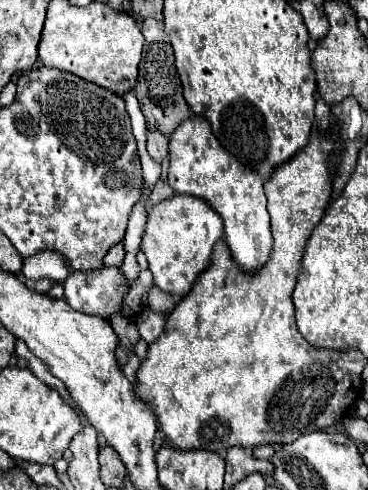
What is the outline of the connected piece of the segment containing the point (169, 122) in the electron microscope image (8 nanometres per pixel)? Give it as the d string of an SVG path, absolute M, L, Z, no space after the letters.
M149 17L143 21L141 31L145 35L145 45L143 45L143 59L139 63L139 81L135 87L135 95L147 119L147 127L157 127L163 135L169 135L181 121L185 121L191 115L191 111L181 93L181 81L175 69L173 49L169 37L163 31L163 25L153 17Z

